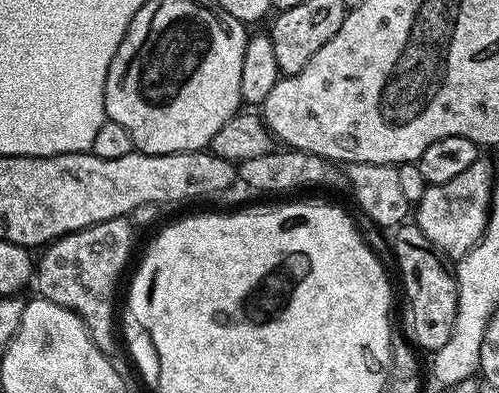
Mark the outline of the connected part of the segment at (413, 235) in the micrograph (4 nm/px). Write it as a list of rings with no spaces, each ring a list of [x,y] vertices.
[[[417,225],[399,226],[393,235],[394,259],[398,262],[399,273],[402,274],[406,303],[410,306],[409,334],[412,339],[414,334],[413,342],[423,352],[439,351],[444,345],[448,345],[448,337],[452,337],[452,325],[456,321],[458,280],[455,272],[442,252],[432,245],[432,241],[428,241],[428,237],[424,237],[424,233],[420,233]]]

